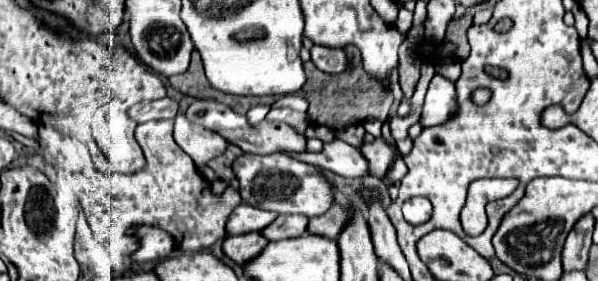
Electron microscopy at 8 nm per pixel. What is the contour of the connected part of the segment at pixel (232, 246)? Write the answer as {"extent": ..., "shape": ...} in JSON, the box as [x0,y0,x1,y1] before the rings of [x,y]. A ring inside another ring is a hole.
{"extent":[222,233,266,265],"shape":[[[244,233],[244,235],[228,235],[222,243],[222,251],[226,257],[230,257],[234,263],[242,265],[244,261],[250,261],[256,257],[264,247],[266,239],[260,233]]]}

